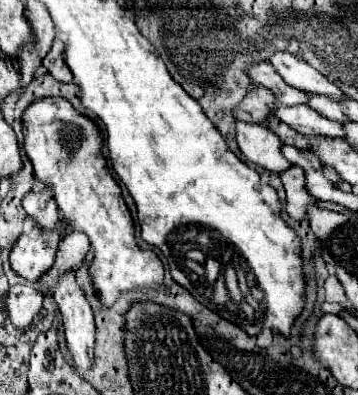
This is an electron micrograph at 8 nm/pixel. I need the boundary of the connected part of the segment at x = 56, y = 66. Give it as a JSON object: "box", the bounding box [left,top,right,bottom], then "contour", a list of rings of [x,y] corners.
{"box":[43,39,71,83],"contour":[[[55,39],[51,51],[45,55],[43,65],[47,67],[47,71],[61,83],[71,83],[71,71],[67,71],[67,65],[63,63],[63,41]]]}

